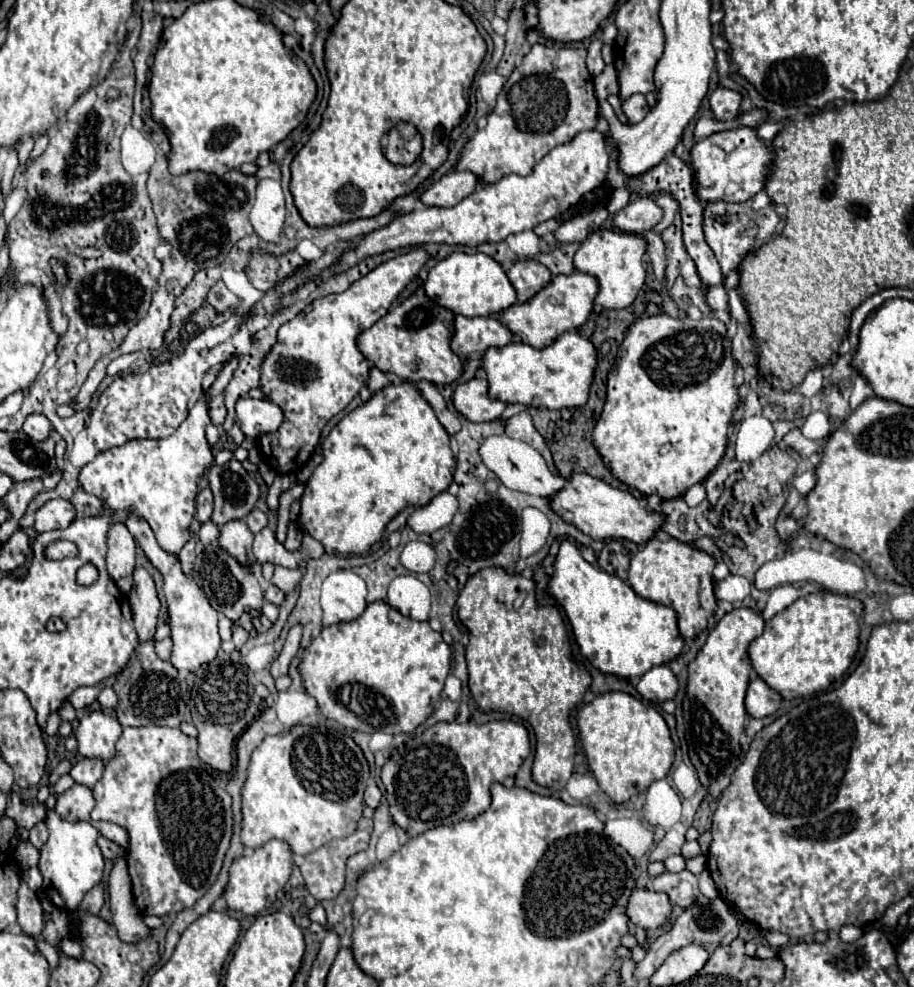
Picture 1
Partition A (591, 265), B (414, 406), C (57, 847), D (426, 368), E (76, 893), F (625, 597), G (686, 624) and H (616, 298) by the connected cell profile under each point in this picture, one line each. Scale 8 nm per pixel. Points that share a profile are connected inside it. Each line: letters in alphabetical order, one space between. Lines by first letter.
A H
B
C E
D
F
G

